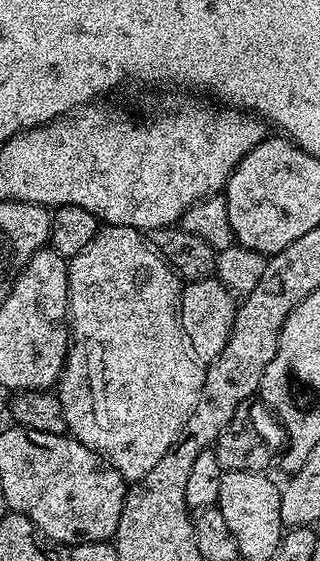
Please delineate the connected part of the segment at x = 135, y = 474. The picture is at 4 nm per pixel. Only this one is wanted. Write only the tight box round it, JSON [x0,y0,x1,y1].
[58,227,205,481]

